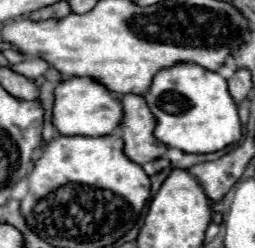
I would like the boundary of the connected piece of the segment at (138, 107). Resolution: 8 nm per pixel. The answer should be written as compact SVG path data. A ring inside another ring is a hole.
M126 94L122 98L124 104L124 120L120 124L124 138L124 152L136 164L146 164L164 156L166 144L162 144L154 136L156 118L150 112L146 100L142 96Z

